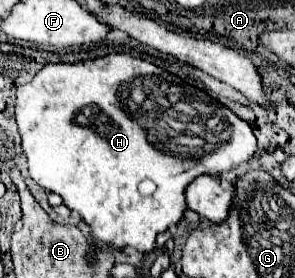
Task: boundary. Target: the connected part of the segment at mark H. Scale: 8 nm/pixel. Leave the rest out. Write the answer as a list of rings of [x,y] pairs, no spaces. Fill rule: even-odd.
[[[110,53],[104,57],[94,57],[94,59],[86,59],[86,61],[76,61],[76,63],[48,63],[44,69],[40,69],[36,73],[36,77],[26,83],[20,85],[16,89],[16,123],[18,123],[18,131],[22,137],[22,151],[26,155],[28,161],[28,171],[30,177],[46,191],[58,193],[64,201],[64,205],[68,209],[74,209],[82,215],[82,221],[90,227],[90,235],[94,241],[98,241],[102,247],[114,247],[114,249],[124,249],[124,247],[134,247],[140,253],[150,253],[156,249],[156,235],[166,231],[166,227],[176,225],[186,209],[186,199],[184,199],[184,187],[188,187],[188,183],[192,179],[196,179],[198,175],[218,175],[222,171],[228,171],[248,159],[252,159],[254,151],[256,151],[256,137],[250,129],[250,125],[246,121],[242,121],[240,117],[236,117],[230,109],[226,109],[224,105],[220,105],[218,101],[214,101],[208,93],[186,85],[186,81],[182,81],[180,77],[166,73],[166,69],[152,65],[148,61],[142,59],[134,59],[128,53]],[[206,123],[218,123],[214,125],[214,129],[210,133],[210,143],[208,145],[208,137],[206,137]],[[222,131],[228,131],[228,139],[222,137]]]

